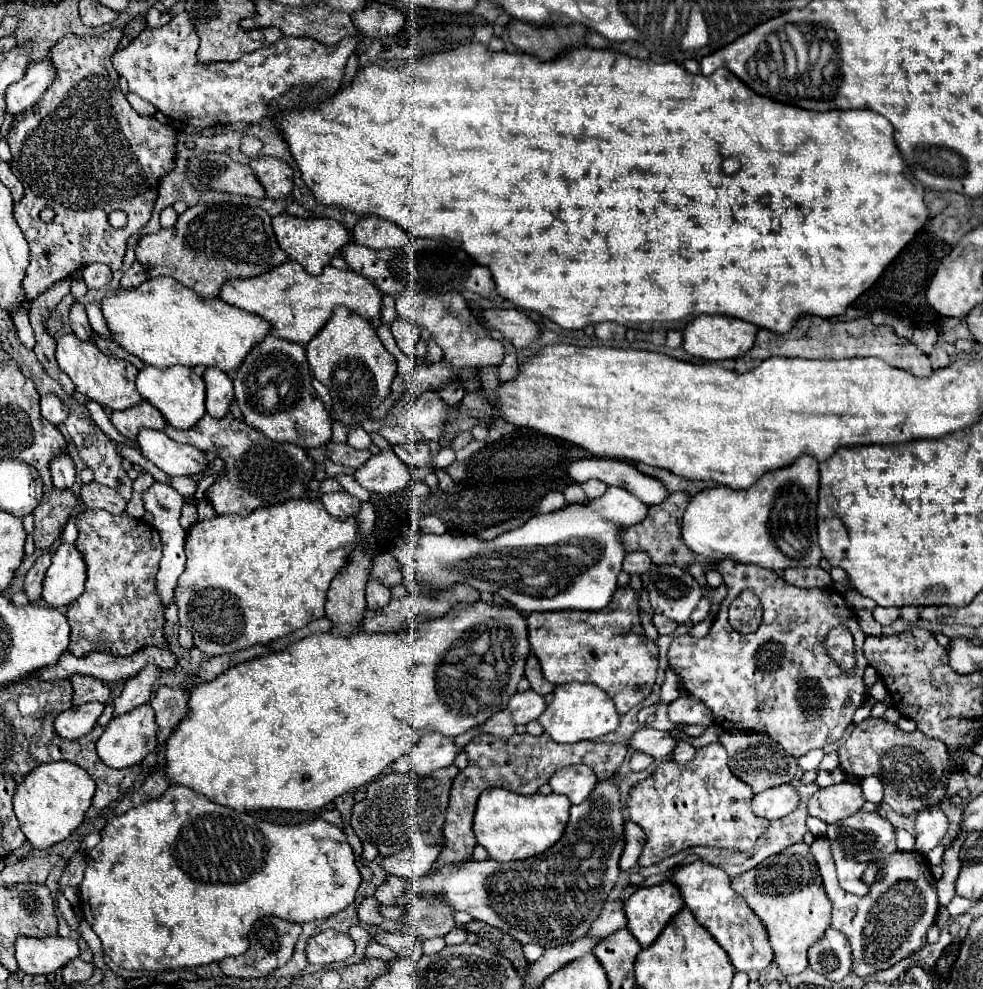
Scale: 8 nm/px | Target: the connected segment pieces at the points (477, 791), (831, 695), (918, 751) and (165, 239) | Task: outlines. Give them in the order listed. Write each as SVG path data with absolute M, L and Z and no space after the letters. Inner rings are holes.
M546 732L542 736L530 736L530 734L514 734L508 740L494 738L494 736L476 736L466 748L468 752L468 766L460 770L456 780L450 788L450 804L446 812L444 822L444 838L446 848L438 862L432 866L432 870L450 864L450 862L466 862L472 860L472 850L476 844L474 832L472 832L472 818L478 796L488 788L504 788L516 794L536 794L536 790L550 780L550 776L566 766L574 764L586 764L594 770L598 780L612 778L618 768L624 762L624 756L628 748L624 744L598 744L592 740L576 742L576 744L556 744Z
M720 560L714 564L714 570L722 576L722 580L728 588L728 596L720 604L720 612L714 618L710 632L700 640L692 640L690 636L678 636L678 638L674 638L674 642L668 650L670 668L674 668L680 674L684 688L712 710L716 726L720 726L722 730L738 730L738 732L766 730L770 734L770 738L780 742L782 748L794 758L800 758L814 748L826 748L828 744L842 738L842 734L850 726L852 714L856 712L856 708L860 708L864 704L862 676L868 666L864 652L862 652L866 634L860 630L856 614L848 608L844 596L838 594L836 590L798 588L798 586L788 584L780 574L776 574L772 570L740 564L734 560ZM744 590L752 590L760 598L764 618L756 632L740 636L728 624L728 606L730 606L730 600L734 600ZM836 626L850 628L850 632L854 636L856 666L852 670L842 670L824 648L824 640L826 640L828 632ZM812 694L816 696L814 702L818 702L818 706L814 706L814 708L808 706L808 704L812 704L810 702Z
M866 718L856 724L838 754L844 774L860 780L866 776L880 778L884 784L884 802L904 816L924 808L940 808L948 796L948 776L960 772L960 766L950 762L944 742L924 736L920 730L904 732L884 718Z
M228 196L228 202L192 206L184 214L178 216L178 222L174 224L174 228L158 230L152 236L144 236L136 246L136 262L144 264L144 270L148 272L148 280L170 276L178 280L180 284L184 284L186 288L192 288L204 298L218 298L220 288L228 280L260 276L276 268L284 260L286 260L286 254L278 248L276 238L272 236L268 212L258 208L258 202L246 196Z

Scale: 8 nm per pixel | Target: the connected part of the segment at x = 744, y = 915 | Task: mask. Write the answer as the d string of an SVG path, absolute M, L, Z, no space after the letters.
M692 862L686 866L674 866L668 874L668 880L678 886L682 892L686 908L692 910L696 920L716 938L716 942L728 952L730 962L738 972L764 970L772 962L772 948L768 944L766 930L762 922L750 912L748 904L740 894L730 888L730 878L724 870L708 864L708 862Z

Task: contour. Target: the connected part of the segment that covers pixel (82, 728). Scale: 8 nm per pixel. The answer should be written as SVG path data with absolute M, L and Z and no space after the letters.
M100 702L72 706L56 718L56 732L62 738L78 740L96 726L96 720L102 716L102 712L104 712L104 704Z

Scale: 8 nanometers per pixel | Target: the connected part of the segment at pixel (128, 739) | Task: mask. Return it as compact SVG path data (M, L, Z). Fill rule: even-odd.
M142 704L140 708L134 708L126 714L116 716L104 730L104 734L98 740L98 756L100 760L110 768L128 768L140 764L148 754L156 752L156 736L158 736L158 724L154 720L154 710L150 704Z

